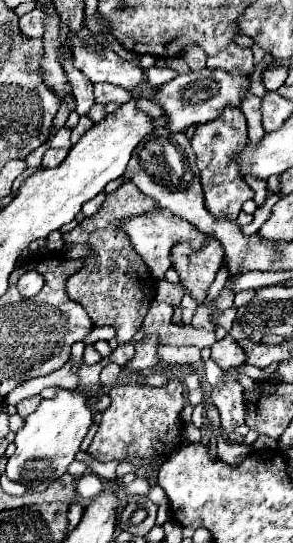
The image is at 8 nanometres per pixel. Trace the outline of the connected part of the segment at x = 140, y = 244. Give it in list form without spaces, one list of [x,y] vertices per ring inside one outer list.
[[[155,207],[149,213],[141,213],[137,217],[123,219],[121,221],[121,229],[129,235],[135,251],[149,265],[149,269],[151,269],[151,273],[153,273],[155,279],[163,279],[165,271],[171,267],[169,255],[171,255],[171,249],[173,249],[175,243],[187,241],[187,243],[191,243],[193,249],[199,249],[203,245],[203,241],[205,241],[205,235],[201,231],[197,231],[195,225],[191,225],[189,221],[185,221],[185,219],[169,213],[169,209],[163,209],[163,207]]]

